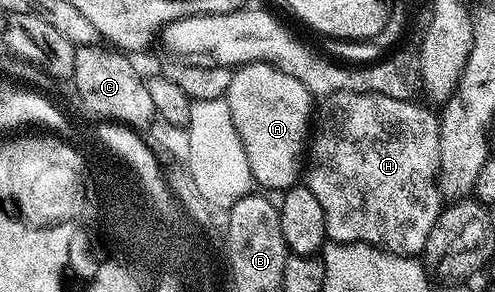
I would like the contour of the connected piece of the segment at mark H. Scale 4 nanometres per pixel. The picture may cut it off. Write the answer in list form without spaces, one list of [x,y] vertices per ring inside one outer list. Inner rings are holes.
[[[343,91],[333,93],[320,102],[315,113],[315,128],[311,133],[311,148],[307,153],[308,168],[304,170],[303,181],[309,186],[311,195],[319,199],[323,206],[323,219],[327,219],[326,238],[333,243],[355,243],[361,241],[364,245],[374,245],[386,253],[397,253],[401,257],[417,257],[424,254],[427,235],[431,235],[431,227],[435,227],[437,216],[443,208],[443,198],[437,189],[437,172],[439,171],[439,135],[441,122],[436,112],[417,105],[416,100],[404,101],[391,99],[378,93],[352,93]]]

